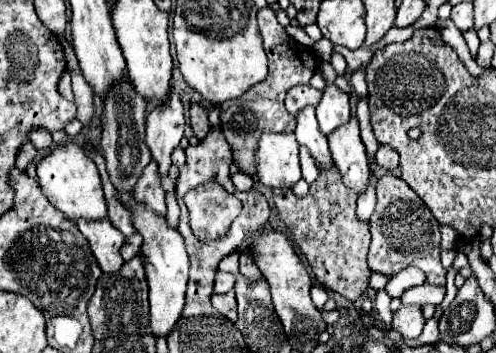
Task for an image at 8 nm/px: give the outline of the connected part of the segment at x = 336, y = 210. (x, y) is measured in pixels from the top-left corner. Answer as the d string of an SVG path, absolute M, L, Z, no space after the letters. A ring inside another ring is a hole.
M335 167L321 169L317 179L309 185L305 197L297 197L291 189L273 189L273 203L281 221L293 235L293 241L307 257L317 281L333 293L339 293L347 301L355 303L369 287L371 271L367 267L367 249L371 241L369 223L357 219L355 211L357 193L349 191L341 183L341 175Z

